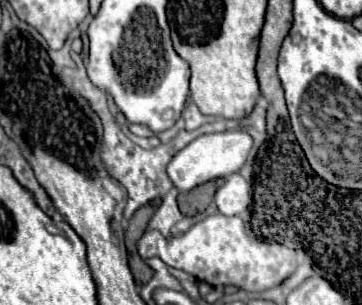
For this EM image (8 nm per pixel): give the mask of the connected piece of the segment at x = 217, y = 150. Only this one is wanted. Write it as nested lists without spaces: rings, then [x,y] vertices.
[[[223,131],[223,133],[209,133],[193,139],[187,147],[175,153],[175,157],[167,165],[167,175],[179,191],[191,191],[193,187],[207,183],[215,177],[227,177],[237,173],[247,159],[253,139],[243,131]]]

